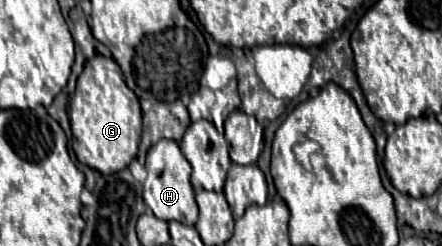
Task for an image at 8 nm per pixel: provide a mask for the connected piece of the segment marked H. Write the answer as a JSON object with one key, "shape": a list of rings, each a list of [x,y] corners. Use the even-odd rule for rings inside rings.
{"shape":[[[161,139],[159,143],[155,143],[147,153],[145,169],[147,169],[147,179],[143,183],[143,199],[145,205],[153,211],[153,215],[163,221],[179,221],[185,225],[195,225],[199,209],[189,181],[191,175],[189,161],[183,157],[179,143],[173,143],[173,139]]]}

